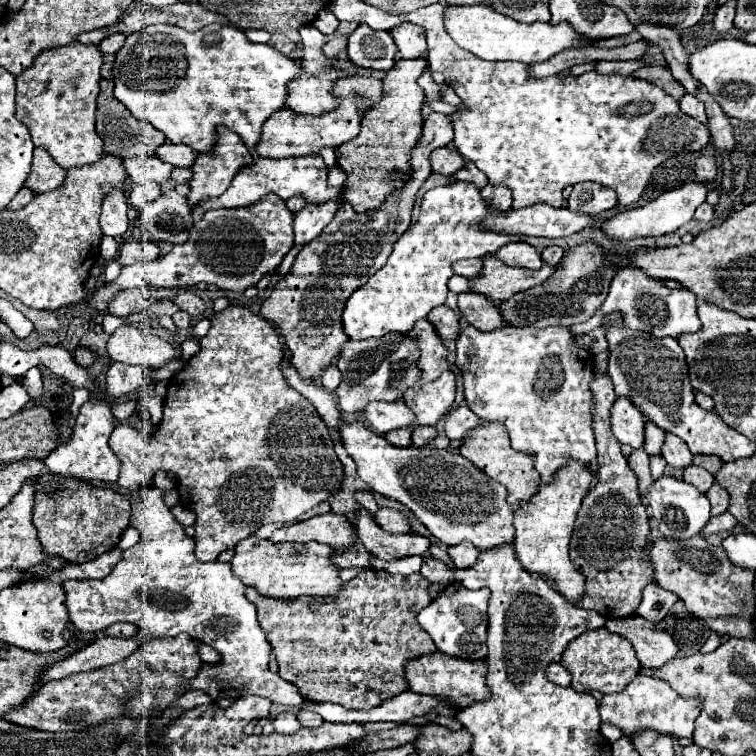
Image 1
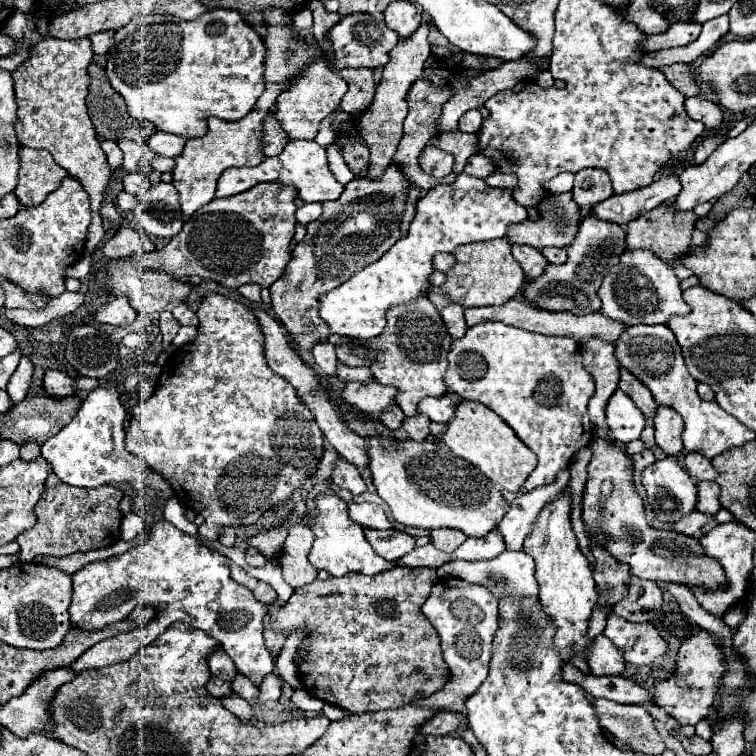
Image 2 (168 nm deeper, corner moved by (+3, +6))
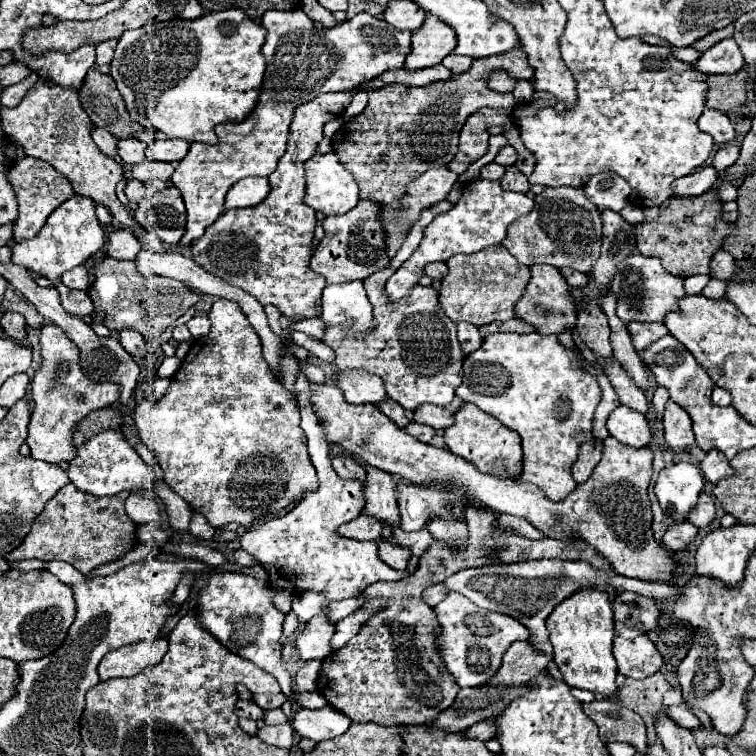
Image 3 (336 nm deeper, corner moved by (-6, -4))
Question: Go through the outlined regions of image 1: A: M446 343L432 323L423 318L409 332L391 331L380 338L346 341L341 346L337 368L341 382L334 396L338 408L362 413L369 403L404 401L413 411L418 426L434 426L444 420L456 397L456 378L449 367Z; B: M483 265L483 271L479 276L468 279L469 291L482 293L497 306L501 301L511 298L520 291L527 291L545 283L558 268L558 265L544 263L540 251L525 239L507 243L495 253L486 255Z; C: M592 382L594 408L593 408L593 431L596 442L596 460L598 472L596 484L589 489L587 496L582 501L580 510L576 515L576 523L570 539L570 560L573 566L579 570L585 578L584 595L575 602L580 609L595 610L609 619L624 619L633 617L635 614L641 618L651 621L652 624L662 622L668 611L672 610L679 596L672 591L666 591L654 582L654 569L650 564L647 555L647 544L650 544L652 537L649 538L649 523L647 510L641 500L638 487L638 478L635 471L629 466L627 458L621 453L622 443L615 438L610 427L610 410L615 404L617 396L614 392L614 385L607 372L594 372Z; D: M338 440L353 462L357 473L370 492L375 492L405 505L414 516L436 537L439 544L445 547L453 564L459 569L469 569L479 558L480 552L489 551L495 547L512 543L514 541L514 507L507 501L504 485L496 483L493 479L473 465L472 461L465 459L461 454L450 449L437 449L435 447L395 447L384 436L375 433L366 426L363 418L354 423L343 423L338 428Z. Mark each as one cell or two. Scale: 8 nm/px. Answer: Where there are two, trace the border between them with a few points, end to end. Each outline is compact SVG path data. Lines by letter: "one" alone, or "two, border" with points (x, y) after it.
A: two, border (408, 332), (418, 342), (419, 356), (416, 365), (421, 373), (403, 394), (404, 400)
B: two, border (491, 254), (505, 264), (523, 266), (529, 269), (538, 268), (543, 262)
C: two, border (653, 582), (641, 592), (641, 600), (636, 613)
D: two, border (445, 547), (468, 541), (480, 551)

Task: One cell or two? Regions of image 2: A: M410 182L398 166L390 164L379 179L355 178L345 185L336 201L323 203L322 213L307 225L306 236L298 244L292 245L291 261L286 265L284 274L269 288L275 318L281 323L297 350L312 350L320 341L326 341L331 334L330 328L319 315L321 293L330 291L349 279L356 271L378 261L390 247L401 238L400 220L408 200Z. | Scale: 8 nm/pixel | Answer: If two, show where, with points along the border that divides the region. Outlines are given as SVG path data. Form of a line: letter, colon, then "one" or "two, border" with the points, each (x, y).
A: one

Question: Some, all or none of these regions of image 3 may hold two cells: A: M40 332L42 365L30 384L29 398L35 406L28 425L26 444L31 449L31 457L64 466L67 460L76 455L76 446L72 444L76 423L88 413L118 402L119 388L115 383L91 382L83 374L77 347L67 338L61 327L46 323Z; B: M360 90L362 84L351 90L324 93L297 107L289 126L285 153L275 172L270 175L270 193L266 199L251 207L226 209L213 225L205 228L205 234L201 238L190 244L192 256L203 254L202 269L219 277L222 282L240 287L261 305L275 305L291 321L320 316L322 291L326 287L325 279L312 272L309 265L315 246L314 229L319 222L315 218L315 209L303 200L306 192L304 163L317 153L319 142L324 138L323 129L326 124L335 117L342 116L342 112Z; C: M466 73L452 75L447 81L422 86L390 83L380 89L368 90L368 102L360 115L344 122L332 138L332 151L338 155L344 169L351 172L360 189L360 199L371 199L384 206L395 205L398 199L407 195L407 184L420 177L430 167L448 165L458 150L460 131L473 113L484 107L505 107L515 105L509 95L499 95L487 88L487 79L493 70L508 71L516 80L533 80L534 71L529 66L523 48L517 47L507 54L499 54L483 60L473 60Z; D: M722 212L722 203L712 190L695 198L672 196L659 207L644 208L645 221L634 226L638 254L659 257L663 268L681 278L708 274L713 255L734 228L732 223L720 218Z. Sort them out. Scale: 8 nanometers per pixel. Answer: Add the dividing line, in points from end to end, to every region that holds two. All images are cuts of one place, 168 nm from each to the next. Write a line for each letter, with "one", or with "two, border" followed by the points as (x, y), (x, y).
A: one
B: one
C: one
D: one

